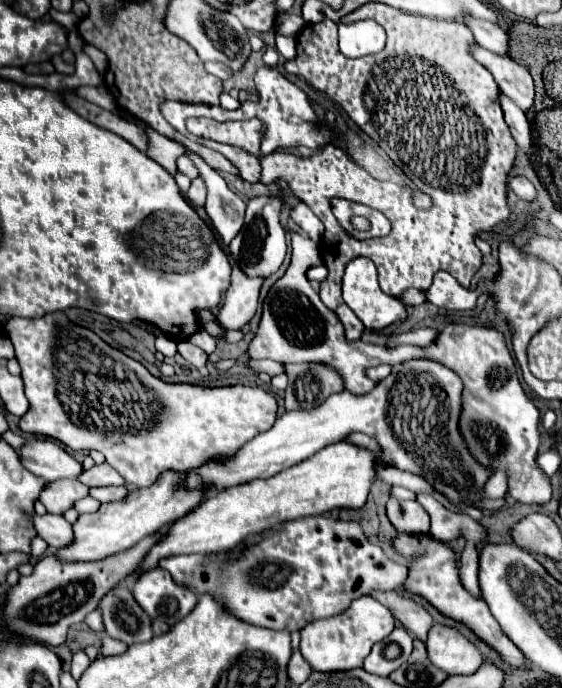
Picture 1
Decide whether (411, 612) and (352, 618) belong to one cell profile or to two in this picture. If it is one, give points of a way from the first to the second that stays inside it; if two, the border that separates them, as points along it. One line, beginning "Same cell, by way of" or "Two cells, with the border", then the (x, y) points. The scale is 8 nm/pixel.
Two cells, with the border (371, 596), (391, 610), (398, 624)

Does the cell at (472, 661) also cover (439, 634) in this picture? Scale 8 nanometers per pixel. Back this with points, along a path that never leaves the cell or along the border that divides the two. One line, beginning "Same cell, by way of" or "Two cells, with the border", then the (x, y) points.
Same cell, by way of (456, 646)

